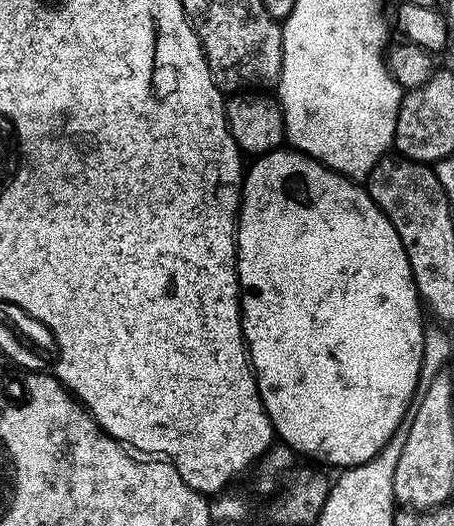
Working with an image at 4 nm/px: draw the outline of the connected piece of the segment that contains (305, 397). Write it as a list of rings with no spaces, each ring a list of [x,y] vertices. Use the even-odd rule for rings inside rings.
[[[292,149],[269,151],[256,156],[252,161],[254,163],[250,167],[248,164],[243,175],[241,205],[237,213],[237,233],[235,236],[237,244],[237,281],[241,290],[241,331],[245,335],[245,346],[249,352],[249,362],[252,363],[253,374],[257,377],[257,388],[265,406],[265,412],[271,421],[276,438],[285,443],[298,456],[306,455],[309,459],[318,459],[321,463],[330,463],[331,466],[337,467],[336,469],[363,465],[365,462],[371,461],[375,457],[375,453],[379,453],[379,449],[383,449],[383,445],[387,445],[387,441],[391,441],[391,437],[397,432],[398,428],[406,422],[411,411],[411,404],[417,395],[417,382],[419,381],[419,369],[423,365],[423,341],[425,340],[427,324],[421,320],[423,304],[421,295],[417,291],[417,282],[411,273],[411,261],[407,257],[407,249],[403,249],[403,241],[399,241],[399,233],[395,233],[395,225],[391,225],[391,221],[387,221],[387,217],[379,209],[379,205],[375,205],[375,201],[371,201],[369,192],[365,190],[364,186],[358,185],[354,180],[347,179],[338,171],[333,171],[330,167],[325,167],[322,163],[310,159],[301,151]]]

